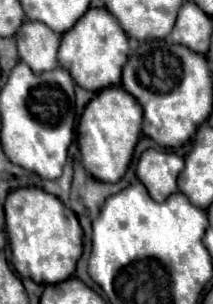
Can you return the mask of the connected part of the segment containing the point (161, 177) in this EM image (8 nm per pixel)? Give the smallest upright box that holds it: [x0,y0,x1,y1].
[136,148,184,202]

